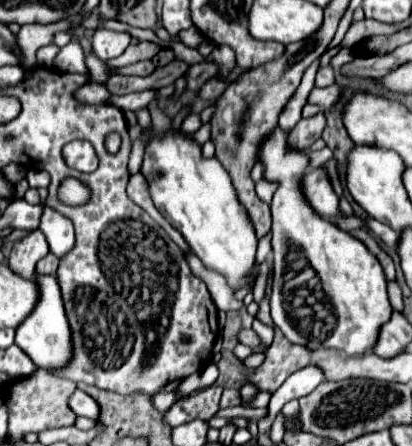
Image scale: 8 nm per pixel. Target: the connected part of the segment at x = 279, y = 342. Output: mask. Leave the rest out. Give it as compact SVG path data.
M274 328L274 340L264 354L264 362L248 374L248 384L256 386L258 392L276 392L280 384L296 370L308 366L312 352L308 348L290 344L278 328Z

